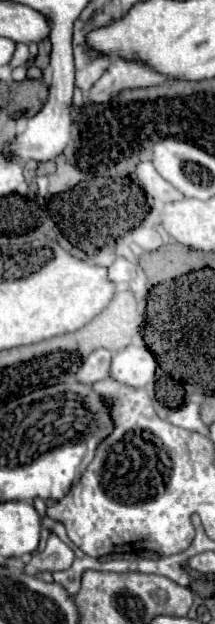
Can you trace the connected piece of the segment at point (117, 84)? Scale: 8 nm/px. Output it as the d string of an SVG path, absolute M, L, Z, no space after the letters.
M112 59L108 71L102 75L102 79L90 89L88 103L108 103L124 89L136 89L136 87L152 87L160 85L168 79L168 75L158 73L156 69L148 67L140 59Z

